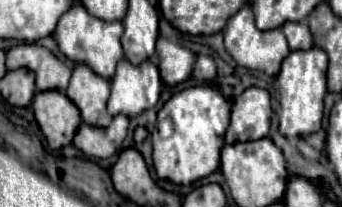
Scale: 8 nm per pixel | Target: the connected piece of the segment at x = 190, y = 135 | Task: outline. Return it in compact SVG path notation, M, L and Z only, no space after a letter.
M211 86L187 88L165 102L159 110L159 120L163 118L171 118L173 134L169 138L153 134L153 166L159 178L187 186L219 168L219 152L229 126L229 104L219 90Z

